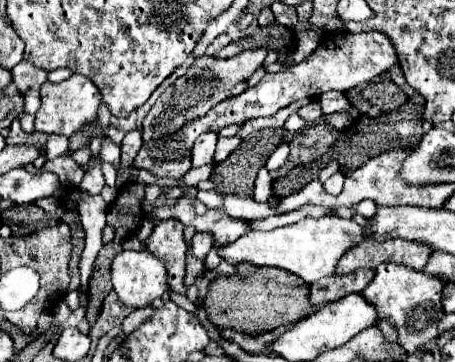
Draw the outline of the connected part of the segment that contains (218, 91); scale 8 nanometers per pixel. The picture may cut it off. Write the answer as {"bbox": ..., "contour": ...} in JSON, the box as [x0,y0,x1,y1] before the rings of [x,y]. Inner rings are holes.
{"bbox":[142,48,268,142],"contour":[[[254,48],[254,50],[244,50],[234,58],[212,58],[212,56],[202,56],[198,58],[184,76],[180,76],[172,86],[164,90],[164,94],[156,100],[156,104],[150,108],[148,116],[144,118],[142,124],[142,138],[144,142],[150,142],[150,138],[164,138],[172,134],[172,130],[180,130],[184,122],[192,122],[192,118],[202,118],[212,106],[218,102],[226,100],[232,96],[232,88],[238,82],[248,80],[256,68],[264,62],[268,56],[268,48]]]}

